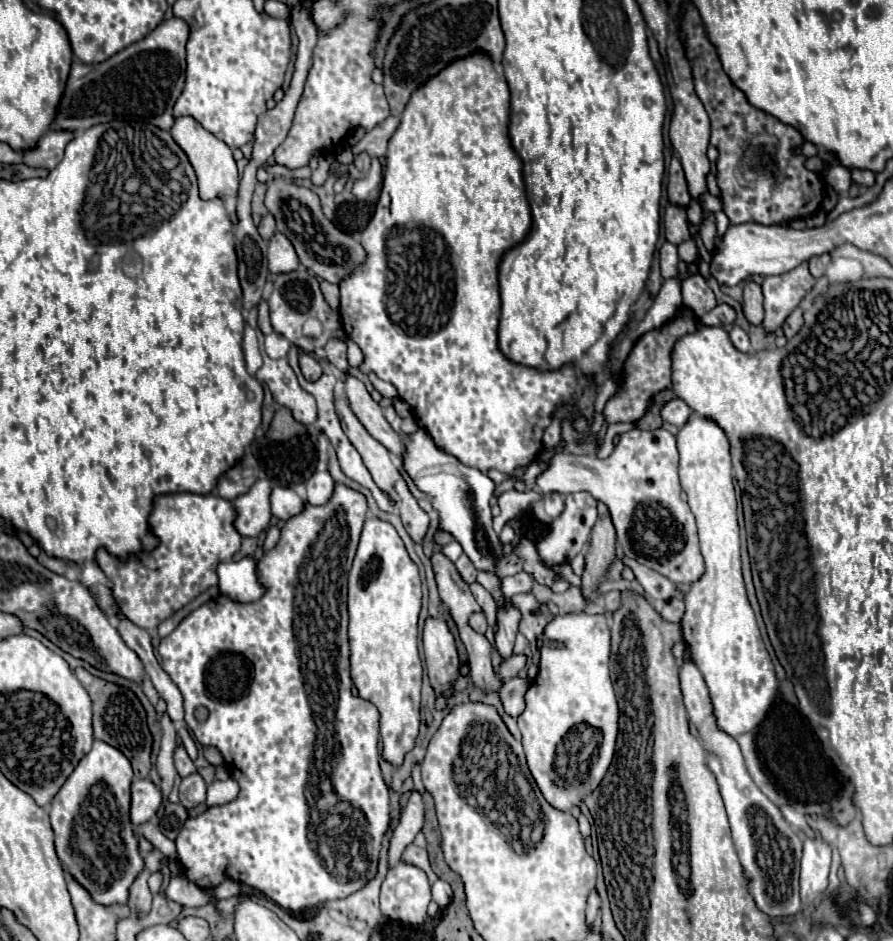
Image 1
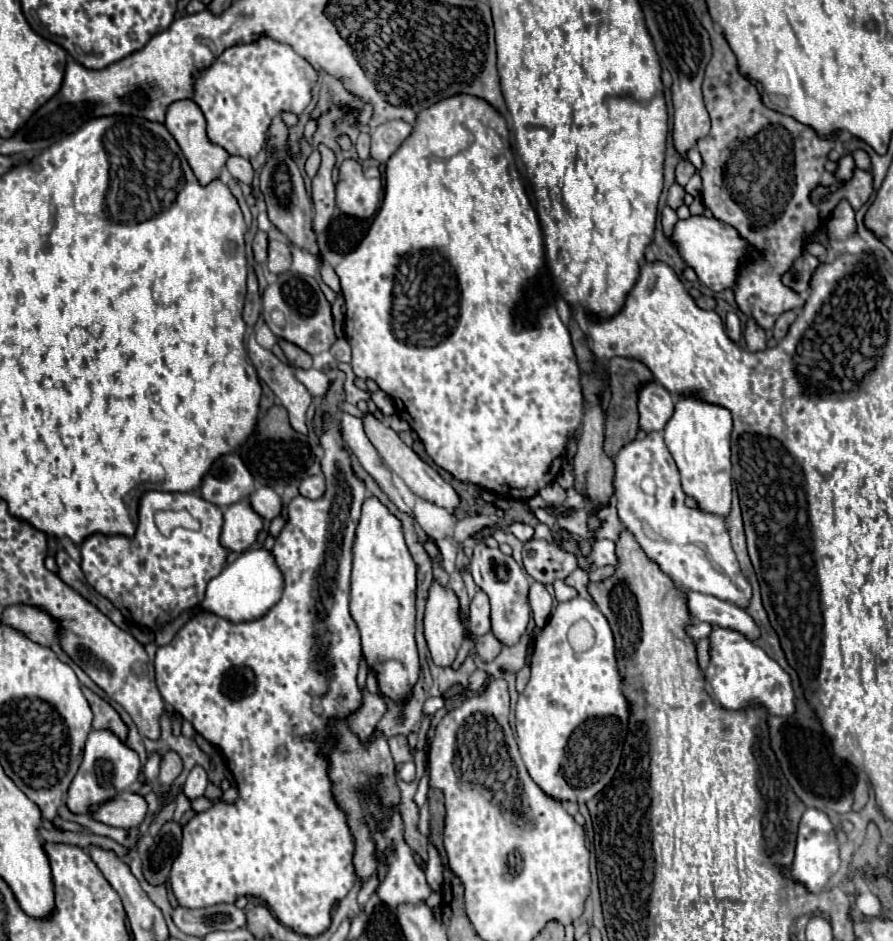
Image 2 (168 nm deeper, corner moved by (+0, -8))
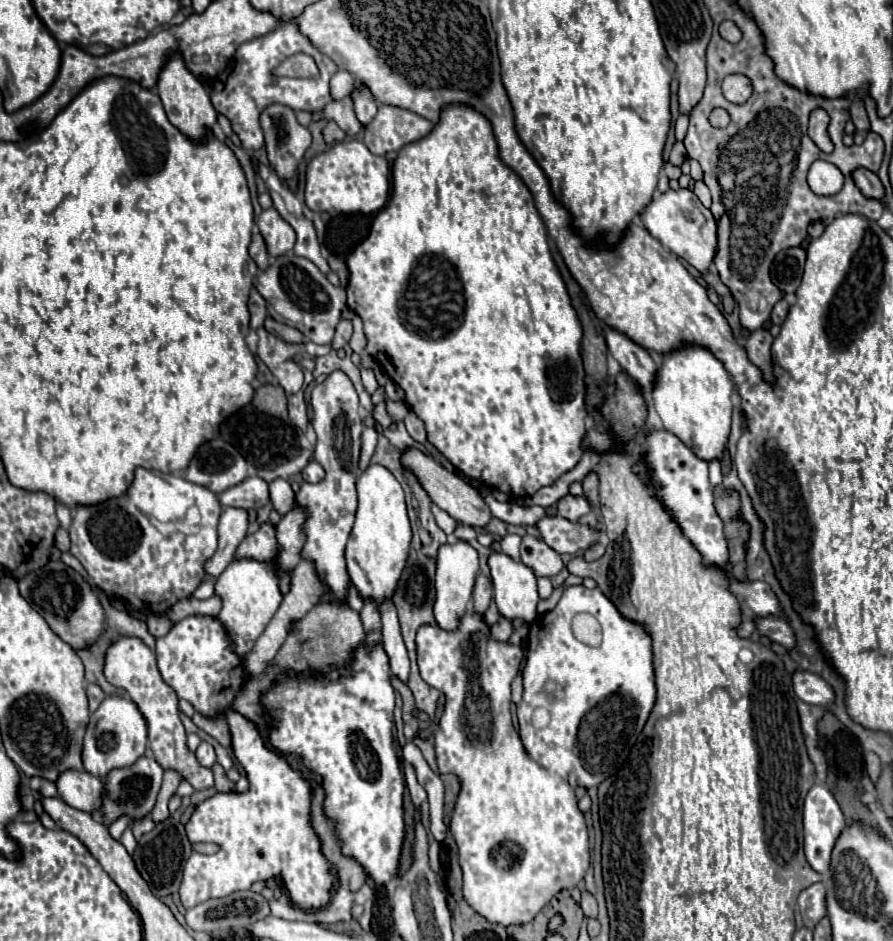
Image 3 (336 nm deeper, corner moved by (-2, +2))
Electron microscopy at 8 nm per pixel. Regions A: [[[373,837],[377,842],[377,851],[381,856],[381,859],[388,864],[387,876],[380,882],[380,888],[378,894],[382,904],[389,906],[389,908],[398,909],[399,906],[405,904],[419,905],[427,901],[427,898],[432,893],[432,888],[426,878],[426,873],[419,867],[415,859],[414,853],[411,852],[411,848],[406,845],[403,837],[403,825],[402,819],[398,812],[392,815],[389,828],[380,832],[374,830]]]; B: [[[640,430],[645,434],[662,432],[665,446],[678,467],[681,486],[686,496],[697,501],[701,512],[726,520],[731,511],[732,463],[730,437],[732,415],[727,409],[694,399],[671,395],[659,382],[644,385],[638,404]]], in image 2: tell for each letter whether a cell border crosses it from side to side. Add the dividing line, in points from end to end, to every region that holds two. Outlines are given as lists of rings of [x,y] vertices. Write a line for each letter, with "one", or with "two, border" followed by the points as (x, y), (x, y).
A: one
B: two, border (676, 398), (672, 415), (666, 422), (662, 432)

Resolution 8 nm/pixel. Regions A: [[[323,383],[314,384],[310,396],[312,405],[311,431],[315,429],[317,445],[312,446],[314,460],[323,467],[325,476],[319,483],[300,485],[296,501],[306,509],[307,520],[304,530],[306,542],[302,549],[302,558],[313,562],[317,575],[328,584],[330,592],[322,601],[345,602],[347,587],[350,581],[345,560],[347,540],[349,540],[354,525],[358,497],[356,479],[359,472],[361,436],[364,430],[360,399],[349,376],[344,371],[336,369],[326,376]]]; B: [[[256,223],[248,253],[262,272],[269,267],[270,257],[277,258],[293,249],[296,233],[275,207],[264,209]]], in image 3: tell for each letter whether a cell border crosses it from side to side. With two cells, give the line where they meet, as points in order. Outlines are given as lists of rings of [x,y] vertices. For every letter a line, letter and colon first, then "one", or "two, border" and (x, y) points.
A: one
B: two, border (255, 228), (264, 240), (266, 251), (270, 256)

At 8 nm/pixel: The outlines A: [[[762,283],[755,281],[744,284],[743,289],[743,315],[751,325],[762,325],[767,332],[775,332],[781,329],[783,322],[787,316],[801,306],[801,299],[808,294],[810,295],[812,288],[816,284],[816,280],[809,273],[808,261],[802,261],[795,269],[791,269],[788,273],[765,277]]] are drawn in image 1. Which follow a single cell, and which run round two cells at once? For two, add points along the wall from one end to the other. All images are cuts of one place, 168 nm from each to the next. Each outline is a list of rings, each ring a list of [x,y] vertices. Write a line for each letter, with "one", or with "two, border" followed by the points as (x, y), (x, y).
A: two, border (759, 283), (763, 297), (762, 324)

